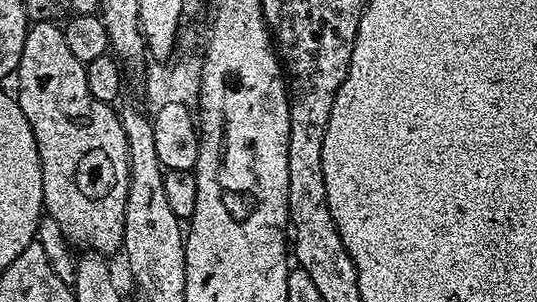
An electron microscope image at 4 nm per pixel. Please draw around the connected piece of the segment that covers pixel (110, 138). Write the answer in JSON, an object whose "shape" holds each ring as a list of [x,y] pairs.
{"shape":[[[35,23],[27,30],[26,40],[24,41],[24,53],[20,53],[20,65],[16,72],[16,80],[18,79],[18,91],[16,90],[16,98],[20,109],[24,113],[24,117],[28,117],[28,125],[32,129],[32,133],[36,137],[36,149],[40,153],[40,165],[42,166],[42,205],[45,214],[48,219],[51,219],[56,226],[62,230],[62,235],[70,243],[75,243],[76,246],[82,247],[78,249],[85,249],[86,251],[94,251],[98,255],[105,255],[107,257],[113,256],[113,251],[116,253],[122,251],[122,238],[124,237],[124,209],[126,208],[126,202],[128,201],[128,181],[130,180],[130,174],[128,173],[128,143],[124,137],[124,129],[122,128],[122,120],[119,112],[115,110],[111,104],[105,103],[104,101],[96,101],[96,97],[92,97],[92,93],[88,93],[88,77],[86,76],[86,64],[76,61],[76,57],[73,53],[68,50],[68,44],[64,42],[64,33],[62,27],[58,23]]]}

